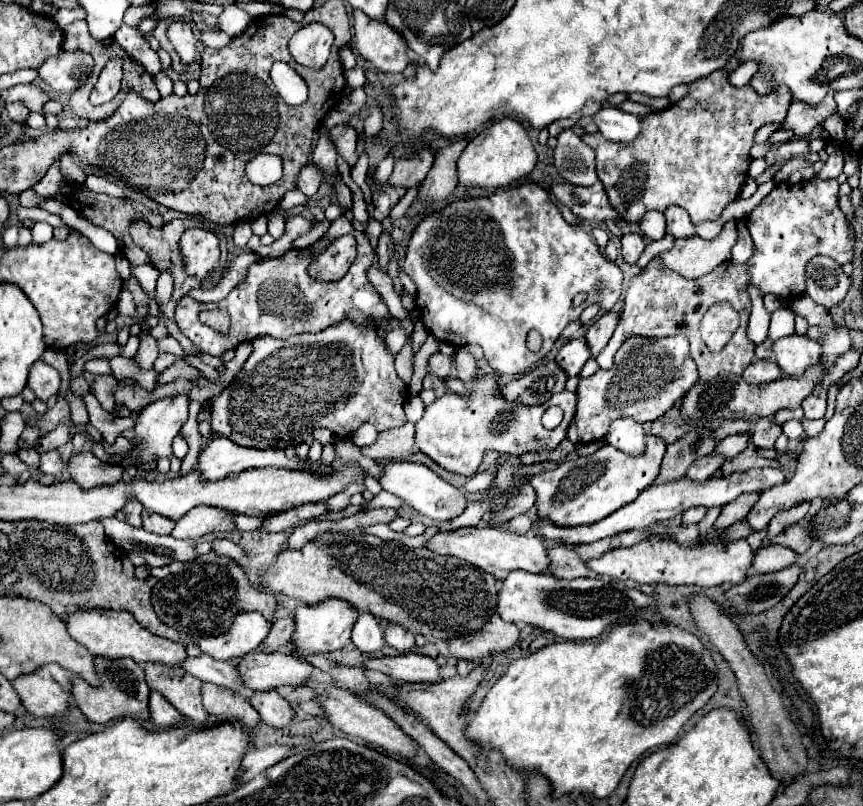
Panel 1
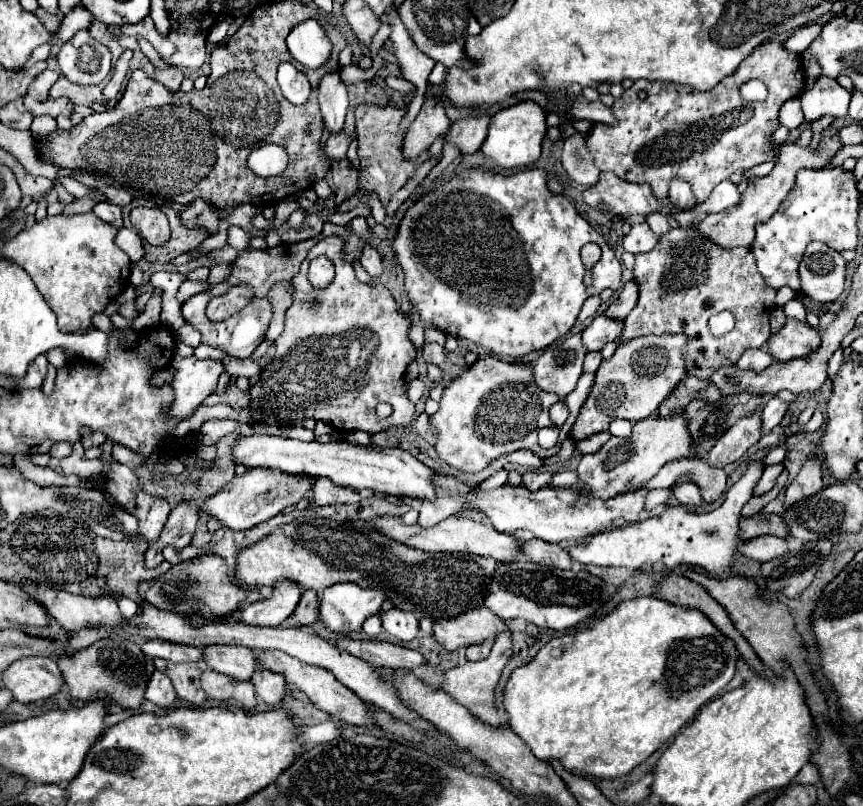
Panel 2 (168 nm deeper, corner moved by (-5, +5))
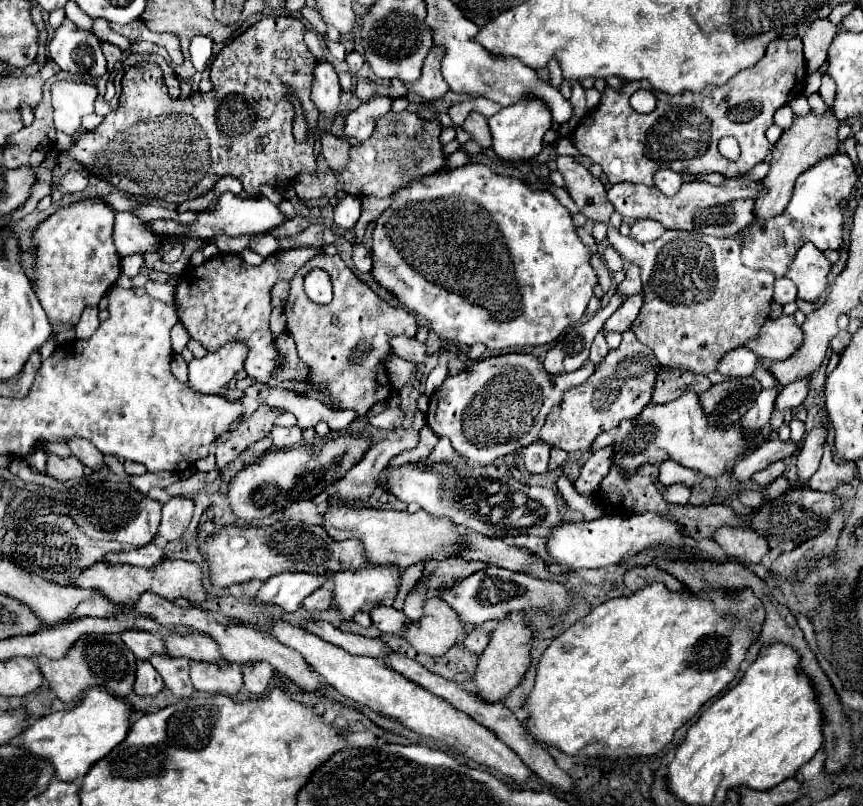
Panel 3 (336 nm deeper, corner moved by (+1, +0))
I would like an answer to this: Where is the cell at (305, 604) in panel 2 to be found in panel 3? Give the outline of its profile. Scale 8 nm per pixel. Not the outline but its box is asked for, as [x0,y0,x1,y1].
[303,582,331,612]

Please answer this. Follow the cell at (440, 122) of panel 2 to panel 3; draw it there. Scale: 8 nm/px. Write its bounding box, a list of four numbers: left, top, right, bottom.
[405,48,449,98]

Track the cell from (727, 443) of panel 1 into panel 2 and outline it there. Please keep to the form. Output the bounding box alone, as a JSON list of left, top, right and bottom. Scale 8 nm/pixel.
[761,397,789,431]

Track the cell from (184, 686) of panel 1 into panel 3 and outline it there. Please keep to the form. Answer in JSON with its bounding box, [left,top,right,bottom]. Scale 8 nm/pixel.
[151,656,195,698]

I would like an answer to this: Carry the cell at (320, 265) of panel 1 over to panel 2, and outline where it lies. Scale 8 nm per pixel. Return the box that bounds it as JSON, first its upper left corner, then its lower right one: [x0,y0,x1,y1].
[249,237,417,435]

